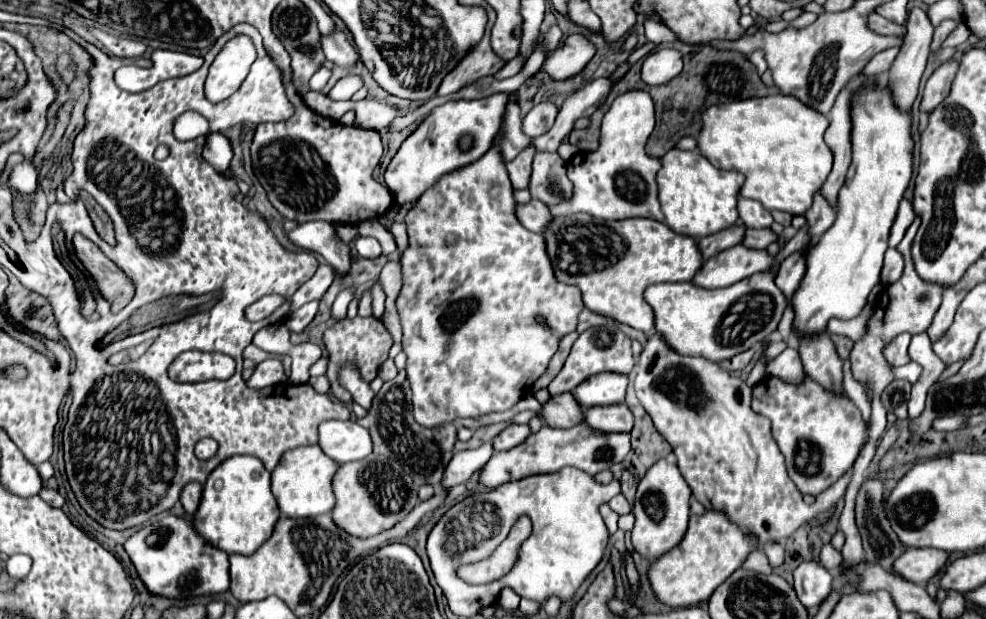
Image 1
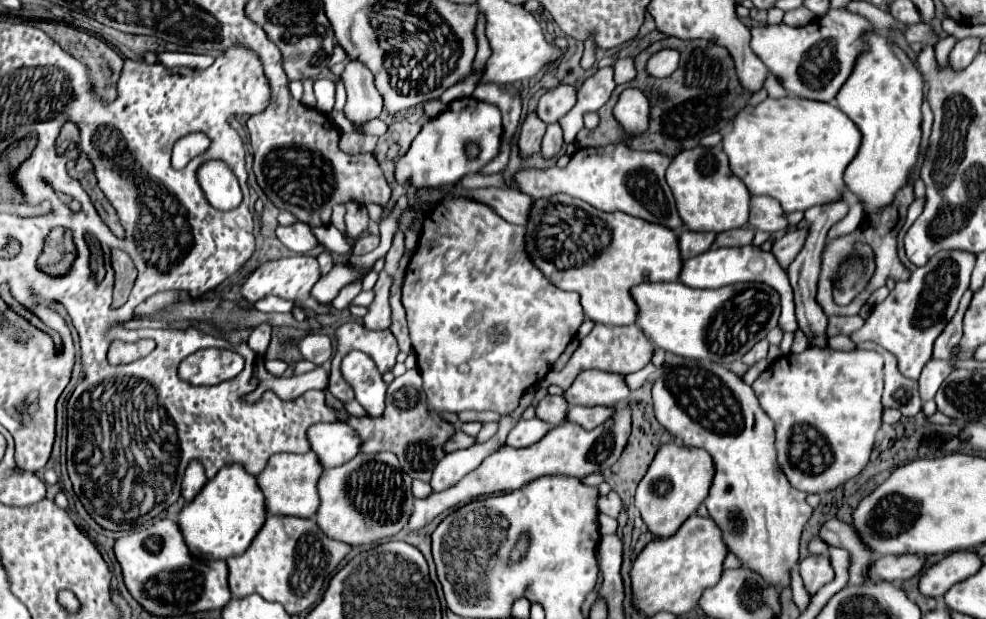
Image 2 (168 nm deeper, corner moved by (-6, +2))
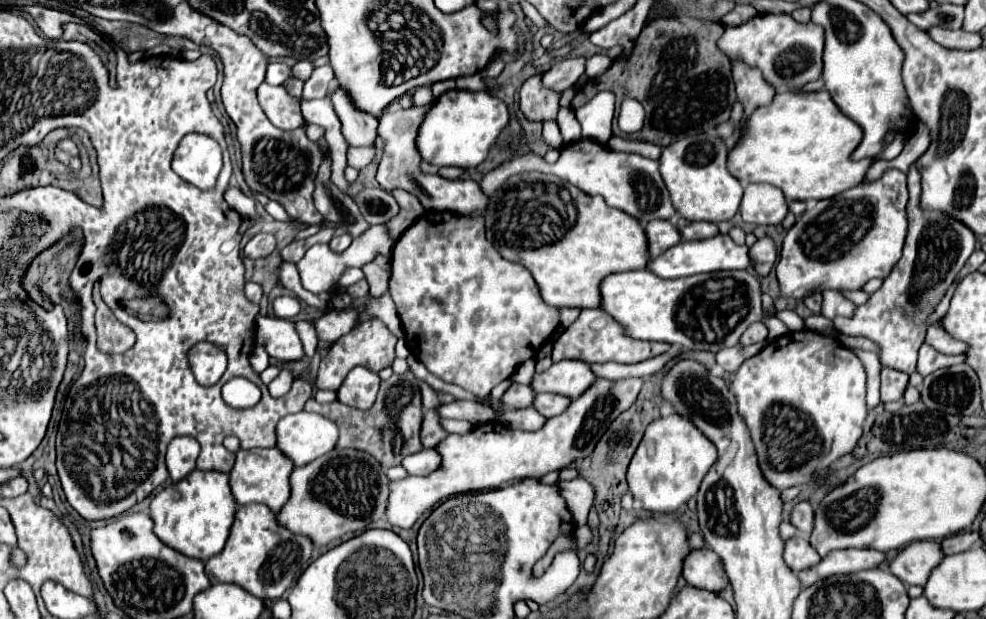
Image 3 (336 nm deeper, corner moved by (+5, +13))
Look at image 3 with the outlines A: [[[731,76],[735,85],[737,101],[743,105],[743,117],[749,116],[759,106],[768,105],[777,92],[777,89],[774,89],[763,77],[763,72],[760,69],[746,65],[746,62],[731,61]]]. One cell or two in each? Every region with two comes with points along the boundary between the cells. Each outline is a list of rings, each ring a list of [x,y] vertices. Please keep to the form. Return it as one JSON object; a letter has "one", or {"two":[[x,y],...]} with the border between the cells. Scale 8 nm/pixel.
{"A":"one"}

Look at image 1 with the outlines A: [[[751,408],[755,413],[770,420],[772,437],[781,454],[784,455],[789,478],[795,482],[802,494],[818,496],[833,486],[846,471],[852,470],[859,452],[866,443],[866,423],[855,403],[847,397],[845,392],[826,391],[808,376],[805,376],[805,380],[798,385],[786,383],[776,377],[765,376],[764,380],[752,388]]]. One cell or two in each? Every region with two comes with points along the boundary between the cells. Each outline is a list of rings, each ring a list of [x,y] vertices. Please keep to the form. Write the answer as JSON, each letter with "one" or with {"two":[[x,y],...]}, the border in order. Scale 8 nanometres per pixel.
{"A":"one"}

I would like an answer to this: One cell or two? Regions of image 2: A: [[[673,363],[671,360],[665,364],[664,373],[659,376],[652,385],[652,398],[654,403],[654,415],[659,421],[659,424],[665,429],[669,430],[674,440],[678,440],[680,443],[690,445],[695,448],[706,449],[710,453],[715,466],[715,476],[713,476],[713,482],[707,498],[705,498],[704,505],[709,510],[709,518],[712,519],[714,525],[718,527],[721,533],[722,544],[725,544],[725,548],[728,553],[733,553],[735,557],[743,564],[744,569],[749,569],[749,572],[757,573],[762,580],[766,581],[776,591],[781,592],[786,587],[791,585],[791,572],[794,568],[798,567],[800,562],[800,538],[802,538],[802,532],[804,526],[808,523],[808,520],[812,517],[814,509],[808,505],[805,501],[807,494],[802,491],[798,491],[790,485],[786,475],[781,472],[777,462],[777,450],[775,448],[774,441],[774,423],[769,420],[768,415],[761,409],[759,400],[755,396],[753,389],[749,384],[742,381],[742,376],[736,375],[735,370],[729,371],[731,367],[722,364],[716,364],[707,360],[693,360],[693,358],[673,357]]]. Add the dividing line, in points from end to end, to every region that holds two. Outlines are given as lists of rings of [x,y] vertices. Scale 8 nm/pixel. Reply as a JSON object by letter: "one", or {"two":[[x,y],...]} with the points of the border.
{"A":"one"}

